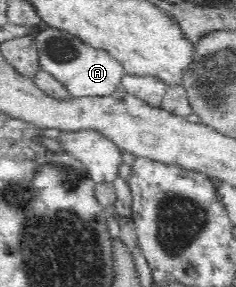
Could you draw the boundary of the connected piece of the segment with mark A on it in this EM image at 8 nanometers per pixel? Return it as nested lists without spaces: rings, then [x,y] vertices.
[[[47,28],[36,35],[39,67],[54,74],[71,97],[102,97],[120,89],[124,66],[107,51],[86,45],[67,31]]]

